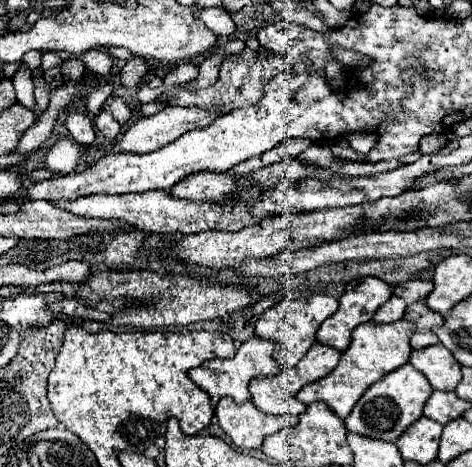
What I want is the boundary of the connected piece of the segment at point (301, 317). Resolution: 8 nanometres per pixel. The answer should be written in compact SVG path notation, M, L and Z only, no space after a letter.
M317 294L309 298L285 298L277 306L265 310L261 318L255 322L255 334L261 338L267 338L277 344L275 348L275 360L281 370L297 366L297 362L307 354L307 350L315 344L315 332L321 326L321 322L339 308L337 298L327 294Z

